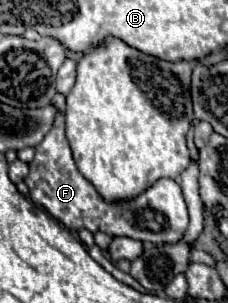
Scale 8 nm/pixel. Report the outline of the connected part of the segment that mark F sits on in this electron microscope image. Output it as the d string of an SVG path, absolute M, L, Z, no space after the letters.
M61 113L57 115L53 129L45 135L41 145L35 147L35 157L29 163L29 175L25 177L25 185L29 187L31 201L43 207L69 231L79 231L85 227L91 233L103 231L111 237L123 235L123 237L149 241L149 243L177 243L189 225L187 205L185 205L181 187L173 179L159 179L141 197L129 201L131 213L121 213L121 207L123 207L121 201L105 203L101 195L95 191L95 187L79 173L73 161L71 147L65 137L65 117Z

